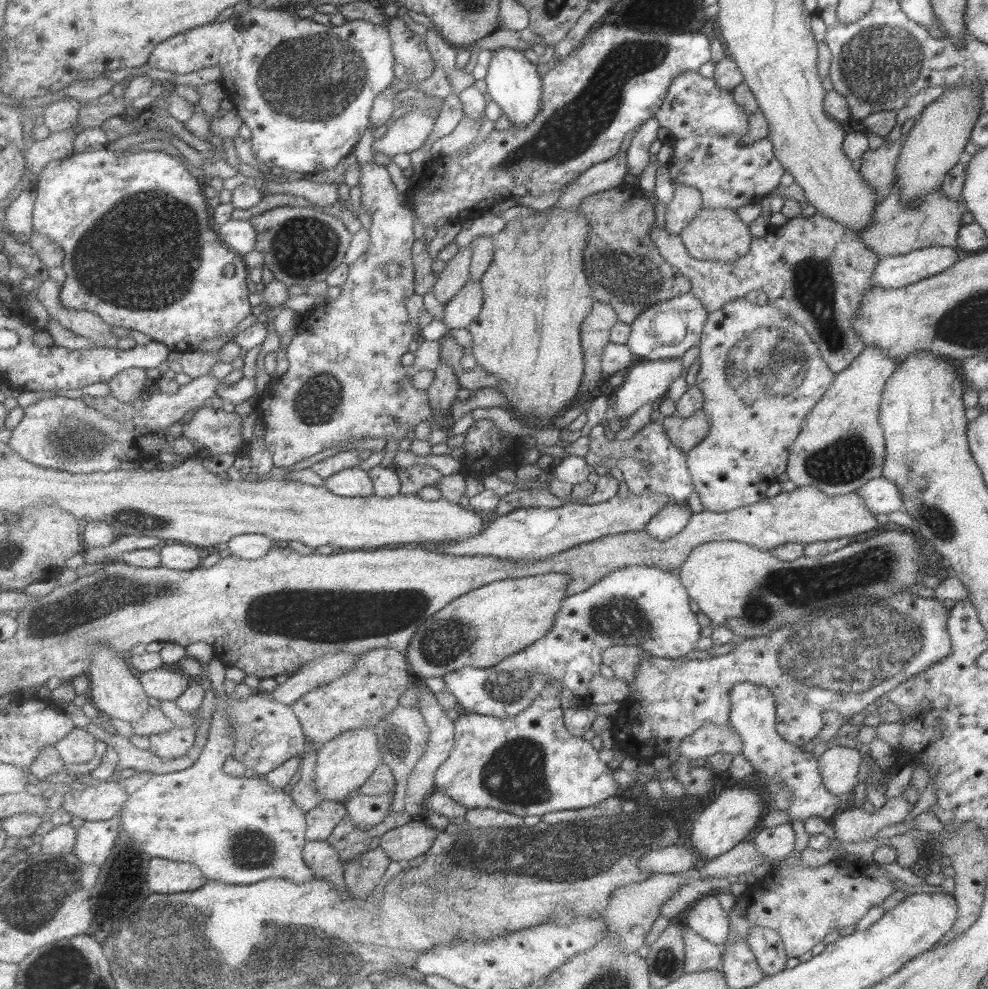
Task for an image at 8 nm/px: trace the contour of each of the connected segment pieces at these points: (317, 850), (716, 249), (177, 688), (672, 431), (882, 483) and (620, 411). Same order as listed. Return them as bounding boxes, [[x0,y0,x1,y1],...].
[[304,841,347,886],[679,208,751,262],[139,667,192,702],[660,409,710,452],[855,477,901,516],[610,360,681,420]]

